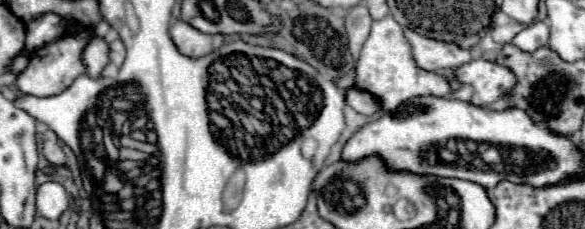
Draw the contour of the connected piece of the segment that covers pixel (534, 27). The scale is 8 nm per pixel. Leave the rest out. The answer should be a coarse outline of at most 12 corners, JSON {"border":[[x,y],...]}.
{"border":[[533,22],[513,38],[523,52],[535,52],[549,40],[547,22]]}

